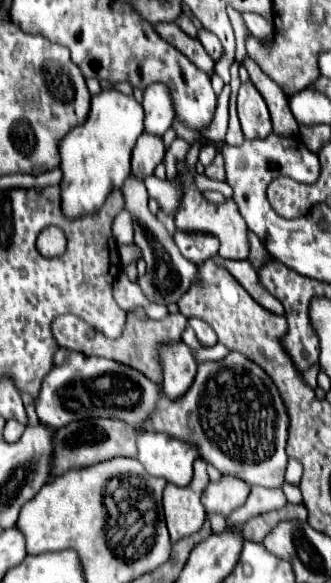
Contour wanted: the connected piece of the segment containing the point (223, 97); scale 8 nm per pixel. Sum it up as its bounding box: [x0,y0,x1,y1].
[204,85,230,143]

